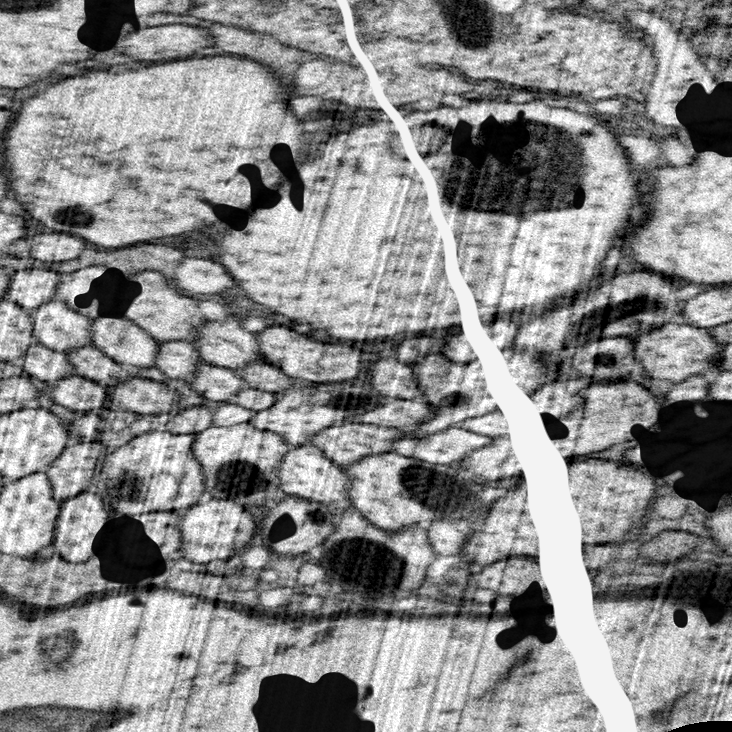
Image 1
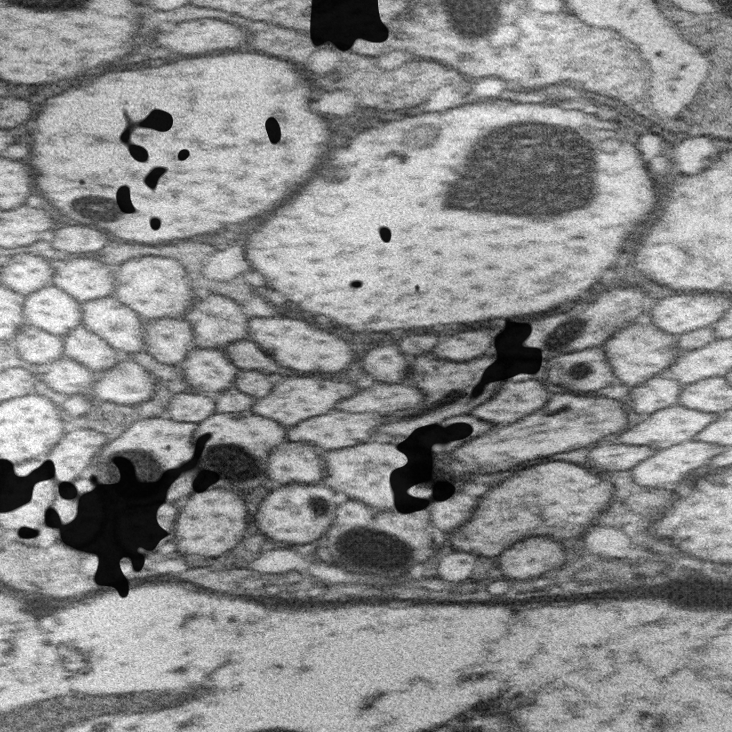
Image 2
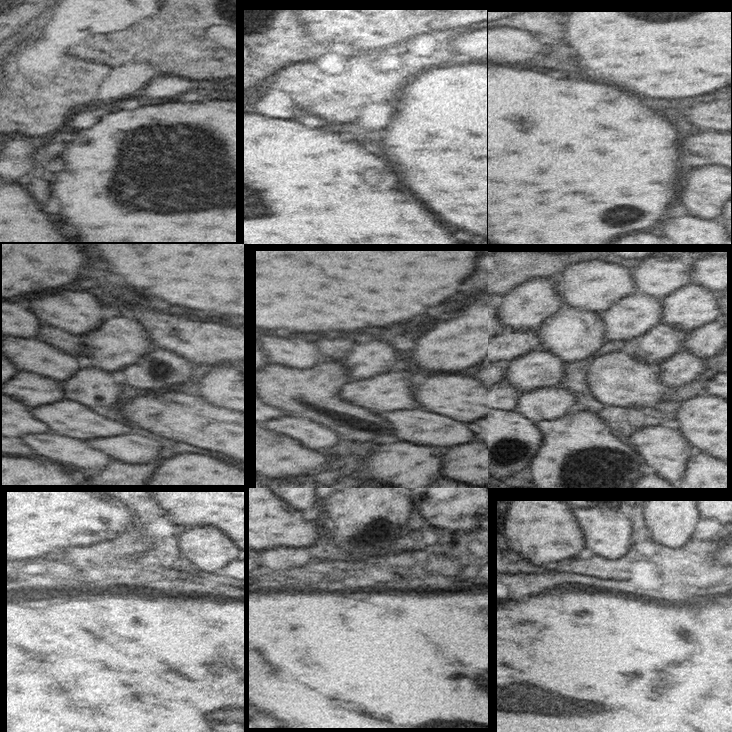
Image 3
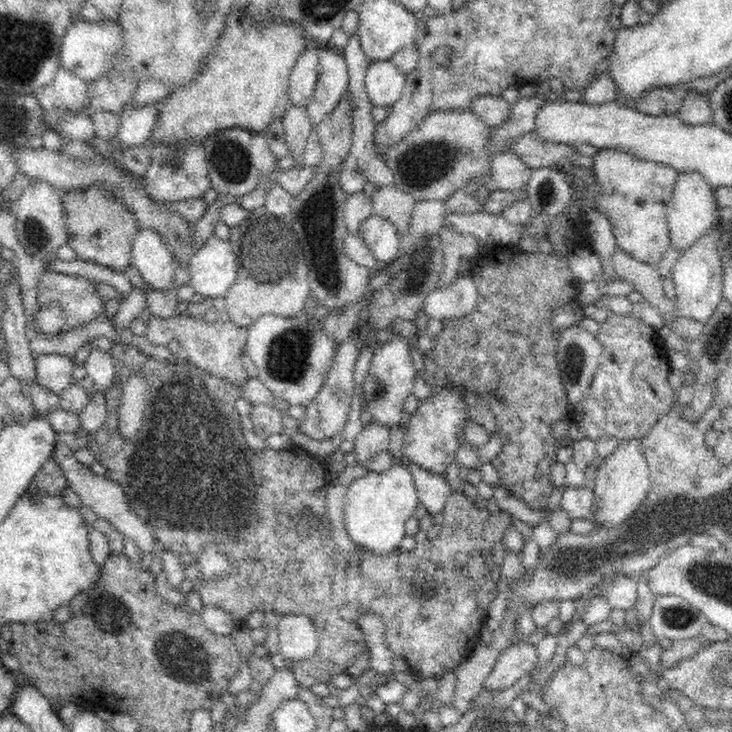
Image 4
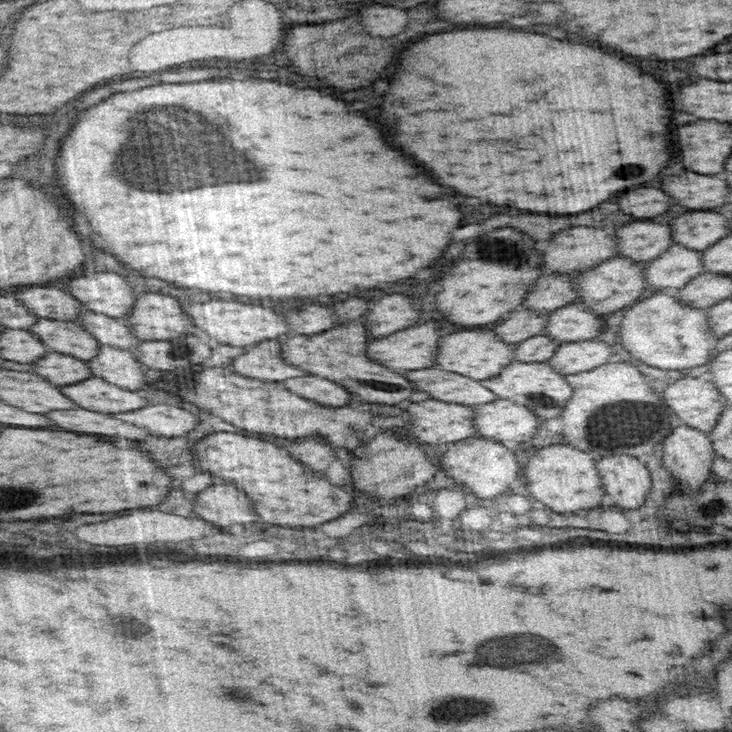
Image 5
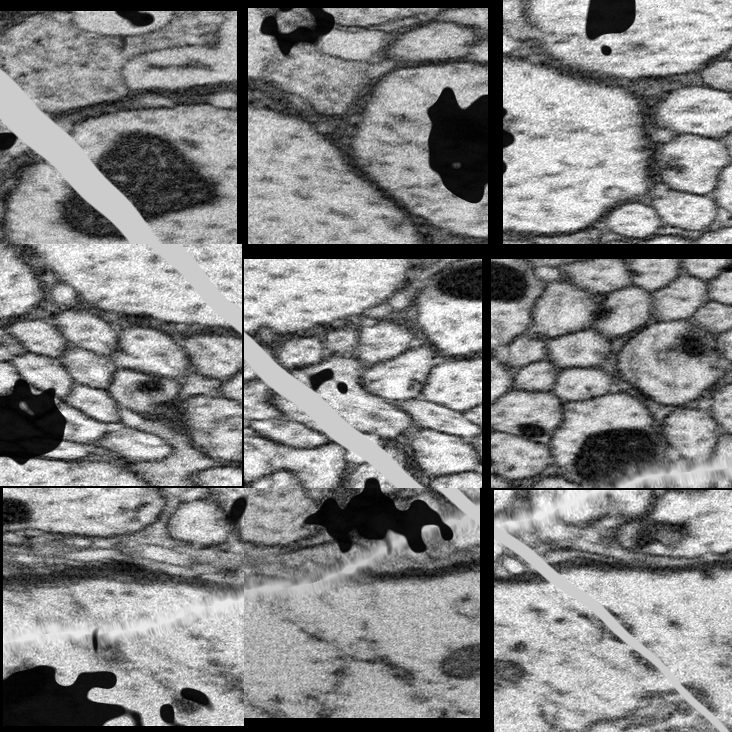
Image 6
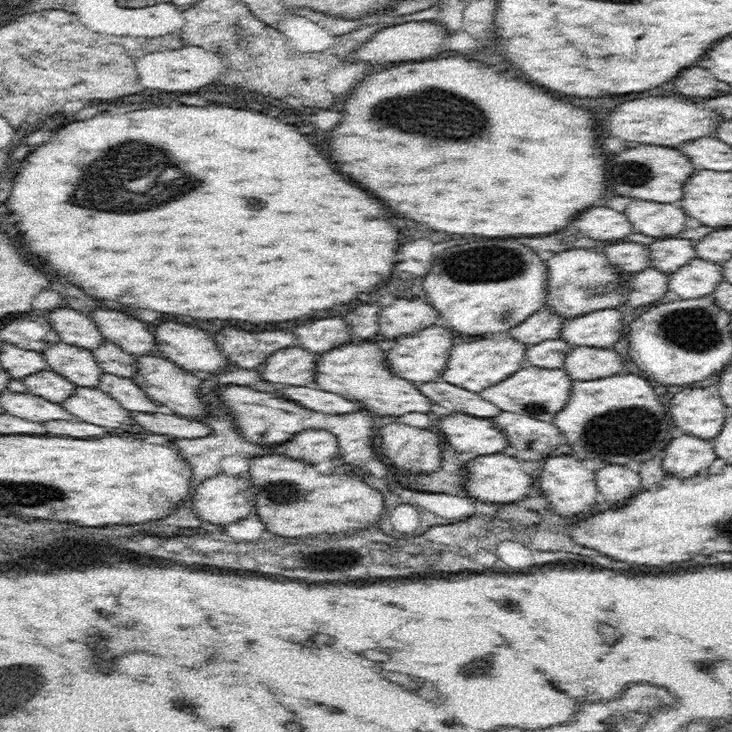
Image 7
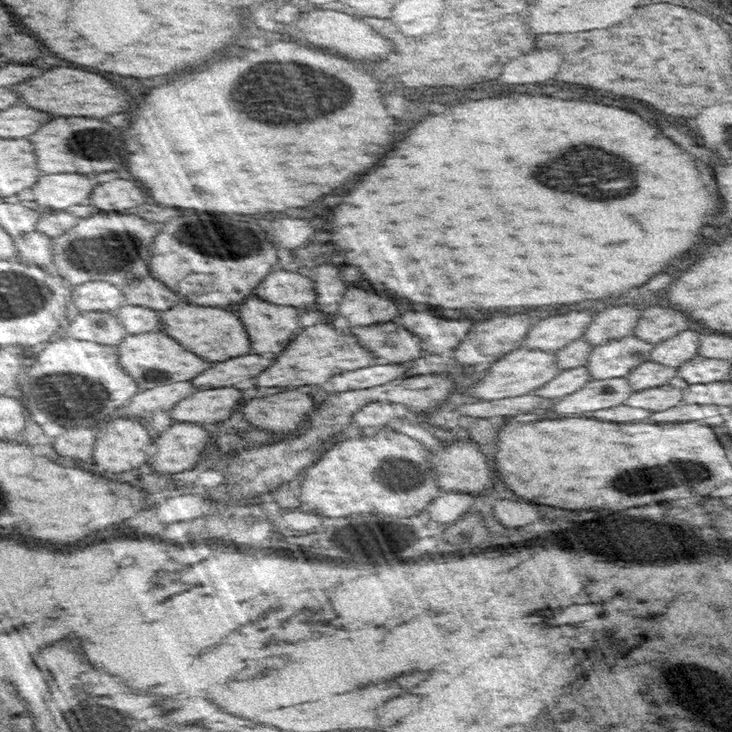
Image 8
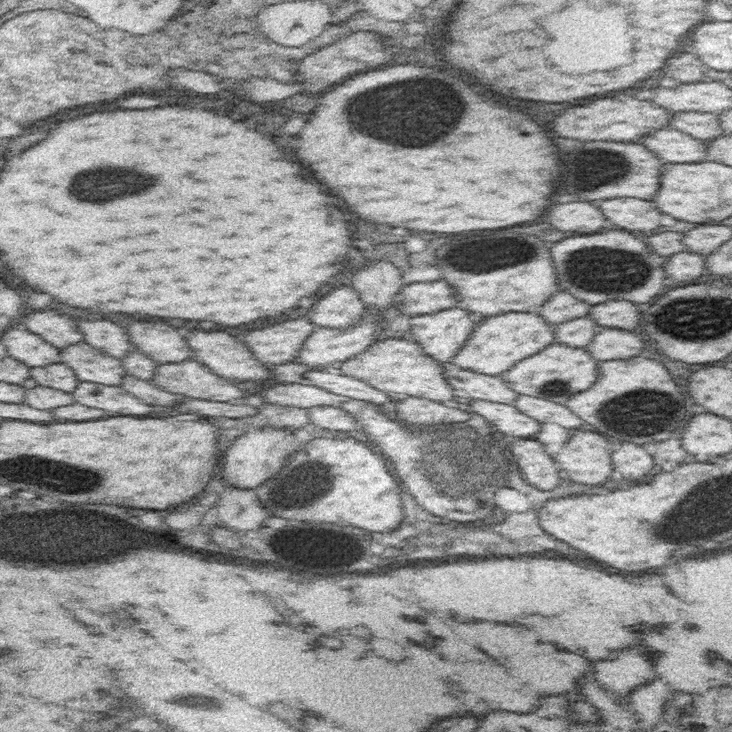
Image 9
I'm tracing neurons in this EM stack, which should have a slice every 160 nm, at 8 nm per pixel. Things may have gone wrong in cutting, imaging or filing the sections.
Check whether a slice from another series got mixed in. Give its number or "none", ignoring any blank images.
4

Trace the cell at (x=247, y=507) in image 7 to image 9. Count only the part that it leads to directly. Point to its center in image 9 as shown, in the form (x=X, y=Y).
(x=254, y=458)

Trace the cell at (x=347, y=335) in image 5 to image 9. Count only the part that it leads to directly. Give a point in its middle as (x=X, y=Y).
(x=393, y=366)

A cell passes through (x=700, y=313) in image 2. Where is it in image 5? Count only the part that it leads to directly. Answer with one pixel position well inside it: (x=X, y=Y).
(x=108, y=294)

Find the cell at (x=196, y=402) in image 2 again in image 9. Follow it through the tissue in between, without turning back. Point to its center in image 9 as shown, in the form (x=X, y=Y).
(x=611, y=344)

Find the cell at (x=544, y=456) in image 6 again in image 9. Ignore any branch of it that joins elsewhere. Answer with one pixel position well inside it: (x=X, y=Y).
(x=545, y=411)

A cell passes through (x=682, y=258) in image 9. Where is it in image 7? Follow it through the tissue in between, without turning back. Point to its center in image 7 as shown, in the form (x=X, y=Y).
(x=652, y=284)

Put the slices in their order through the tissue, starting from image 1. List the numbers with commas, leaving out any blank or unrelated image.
1, 2, 3, 5, 6, 7, 8, 9

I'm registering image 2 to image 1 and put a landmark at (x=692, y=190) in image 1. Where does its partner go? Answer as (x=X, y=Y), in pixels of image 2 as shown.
(x=684, y=193)

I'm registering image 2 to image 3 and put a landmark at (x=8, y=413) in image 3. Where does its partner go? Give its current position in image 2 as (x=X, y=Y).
(x=725, y=416)

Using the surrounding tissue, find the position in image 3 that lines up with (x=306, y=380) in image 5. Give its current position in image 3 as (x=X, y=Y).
(x=301, y=412)

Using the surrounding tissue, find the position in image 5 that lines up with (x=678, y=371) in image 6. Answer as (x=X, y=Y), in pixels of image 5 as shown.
(x=692, y=331)

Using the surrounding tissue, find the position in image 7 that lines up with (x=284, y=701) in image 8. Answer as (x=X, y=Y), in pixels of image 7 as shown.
(x=404, y=719)

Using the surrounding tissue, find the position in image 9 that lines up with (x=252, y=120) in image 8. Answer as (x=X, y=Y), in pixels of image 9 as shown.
(x=456, y=140)

